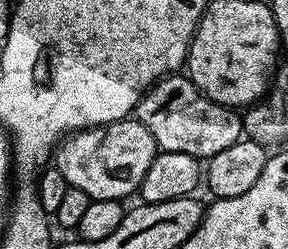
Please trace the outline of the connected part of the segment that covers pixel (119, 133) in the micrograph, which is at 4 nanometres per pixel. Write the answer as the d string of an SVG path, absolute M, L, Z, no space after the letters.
M127 119L114 121L103 129L84 129L69 134L56 150L56 167L72 189L84 191L91 201L122 201L141 190L144 175L159 152L148 127L136 119Z

